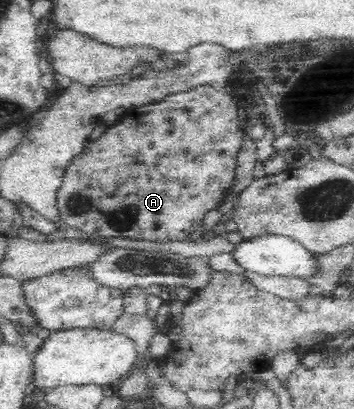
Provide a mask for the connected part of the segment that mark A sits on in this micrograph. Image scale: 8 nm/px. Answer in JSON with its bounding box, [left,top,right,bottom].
[57,85,244,241]

